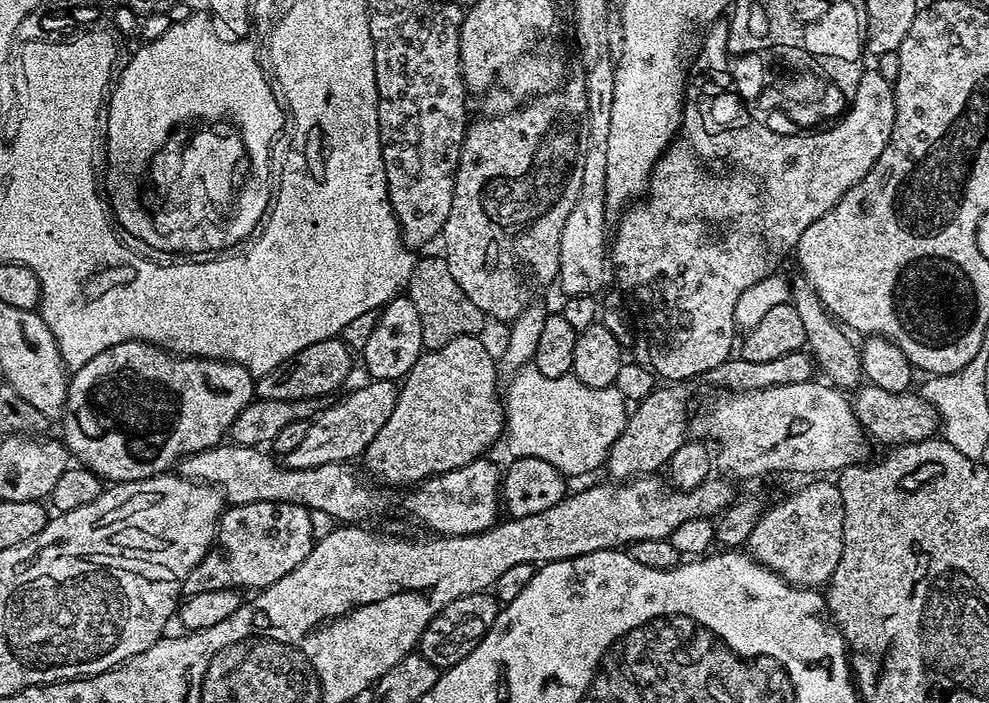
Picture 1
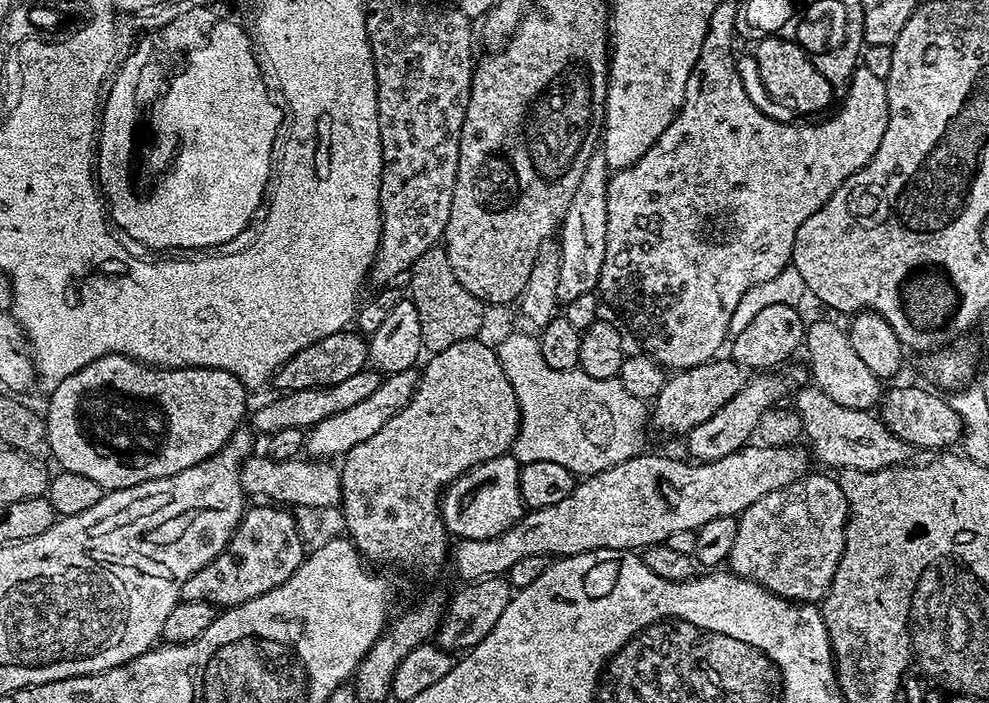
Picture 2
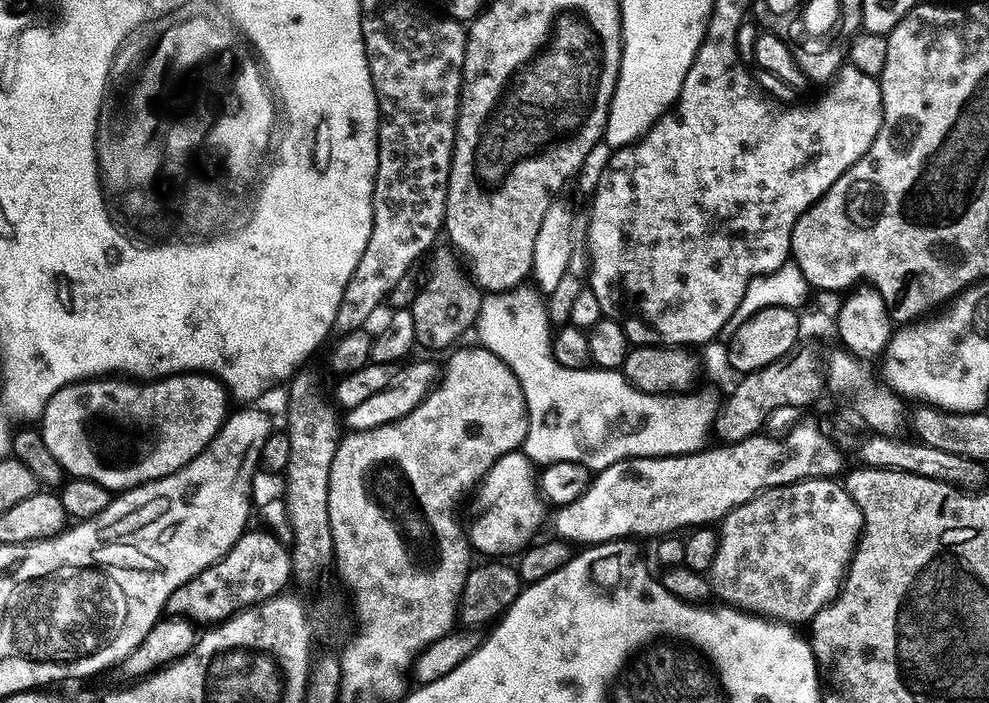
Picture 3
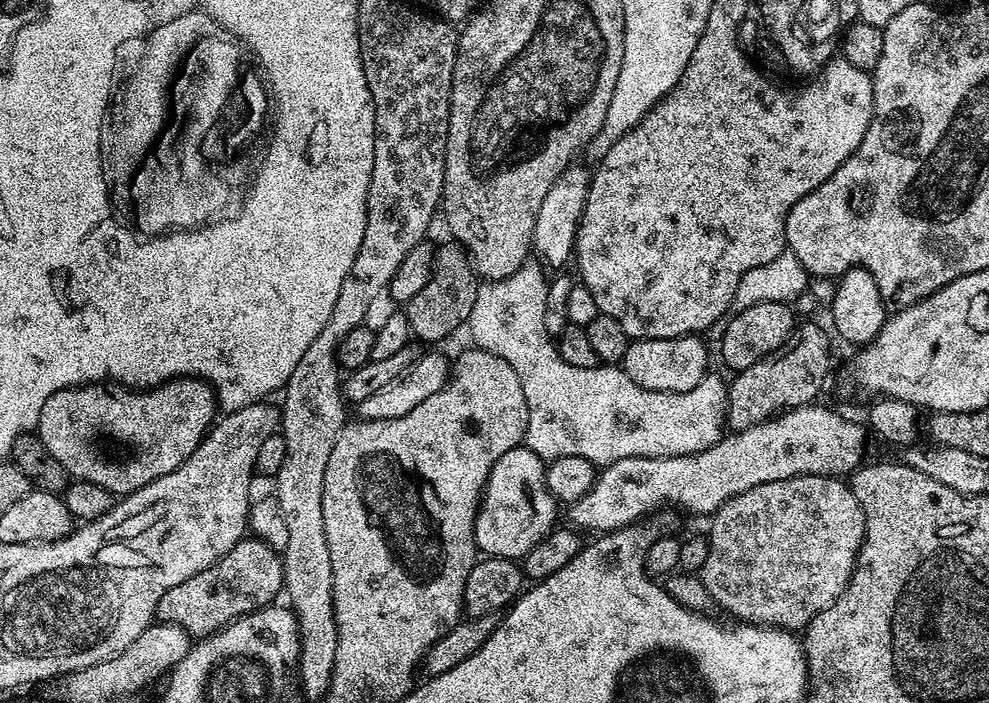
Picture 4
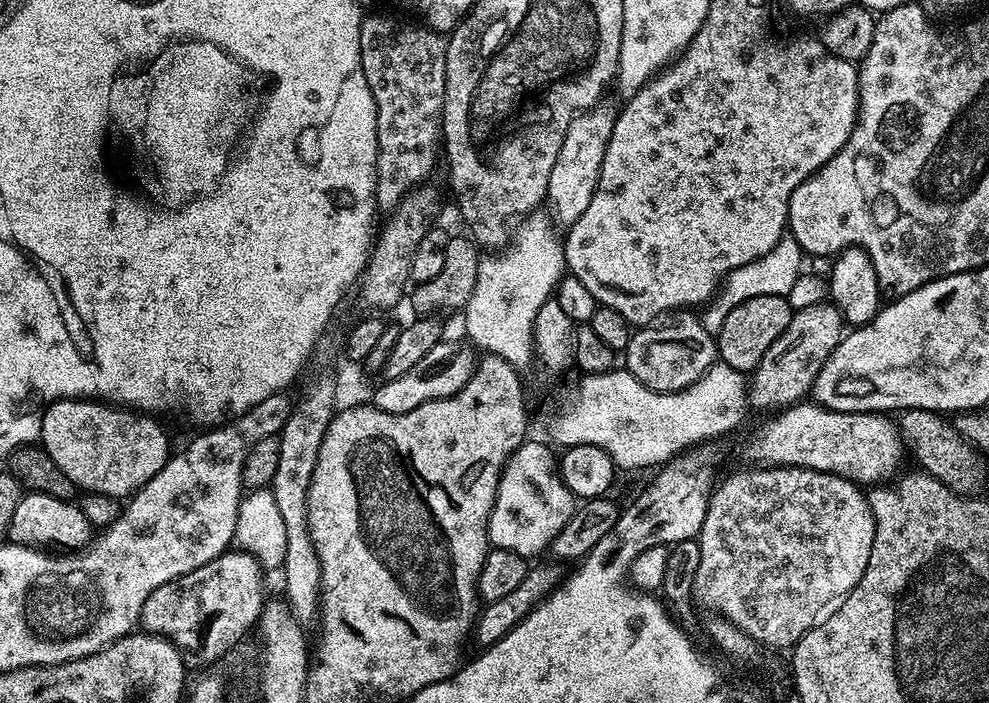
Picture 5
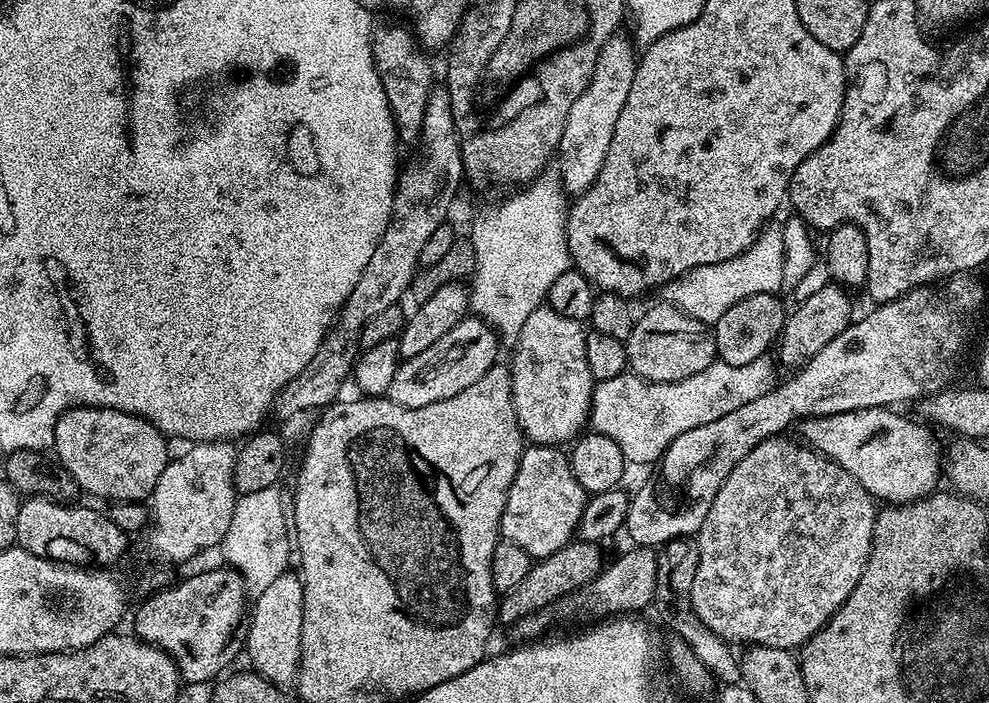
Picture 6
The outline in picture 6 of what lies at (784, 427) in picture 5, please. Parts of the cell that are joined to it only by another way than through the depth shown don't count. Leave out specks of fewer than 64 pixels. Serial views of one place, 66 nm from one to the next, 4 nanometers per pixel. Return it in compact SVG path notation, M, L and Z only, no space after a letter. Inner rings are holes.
M867 408L866 410L850 410L842 414L830 414L829 416L814 416L799 425L803 443L812 451L827 456L829 460L842 466L877 501L888 506L898 504L910 504L914 500L923 500L937 491L939 480L942 480L942 444L936 441L936 436L929 427L926 427L919 419L907 420L899 416L899 411L886 408Z

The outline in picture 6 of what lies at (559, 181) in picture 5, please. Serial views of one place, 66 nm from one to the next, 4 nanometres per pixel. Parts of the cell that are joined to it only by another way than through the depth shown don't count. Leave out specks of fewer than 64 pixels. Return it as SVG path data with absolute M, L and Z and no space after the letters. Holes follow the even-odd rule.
M617 34L606 41L598 54L591 82L586 90L582 90L582 94L578 94L574 106L570 106L570 114L566 114L558 149L558 179L565 193L585 192L594 182L594 178L598 178L598 170L602 170L606 162L606 150L610 150L610 138L614 138L618 114L622 114L622 106L626 106L626 98L630 95L630 86L634 82L638 63L638 52L635 52L637 49L629 37L628 40L623 34Z

